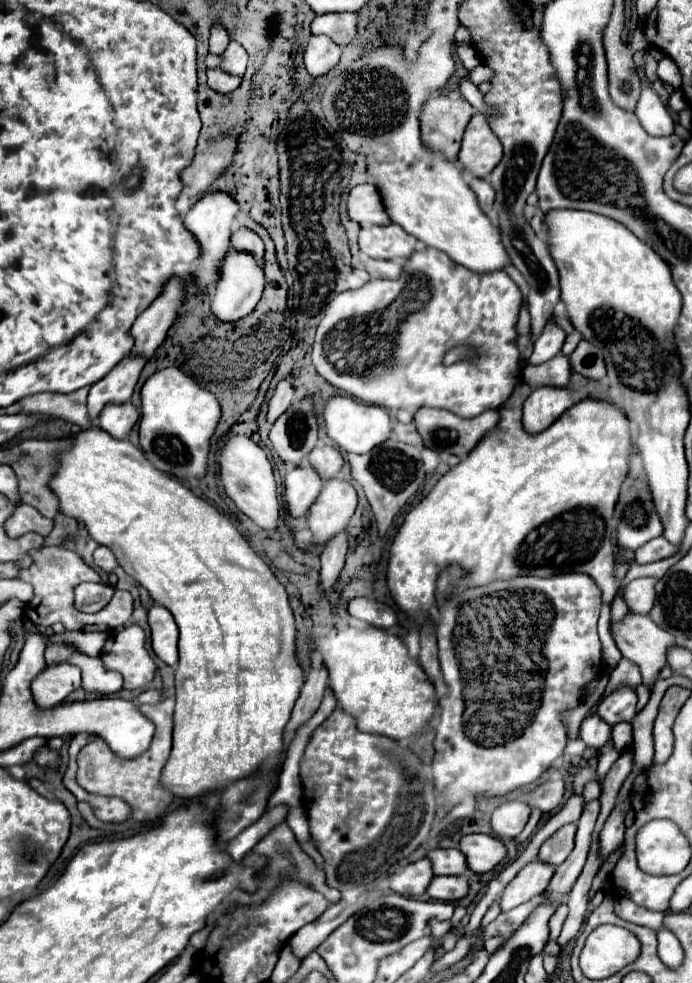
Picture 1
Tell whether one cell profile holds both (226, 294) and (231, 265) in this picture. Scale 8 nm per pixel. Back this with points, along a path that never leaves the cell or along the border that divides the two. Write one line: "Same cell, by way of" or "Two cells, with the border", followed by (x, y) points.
Same cell, by way of (231, 280)

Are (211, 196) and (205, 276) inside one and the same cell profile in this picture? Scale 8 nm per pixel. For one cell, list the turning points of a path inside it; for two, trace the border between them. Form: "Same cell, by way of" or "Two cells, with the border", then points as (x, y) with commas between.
Same cell, by way of (211, 257)

